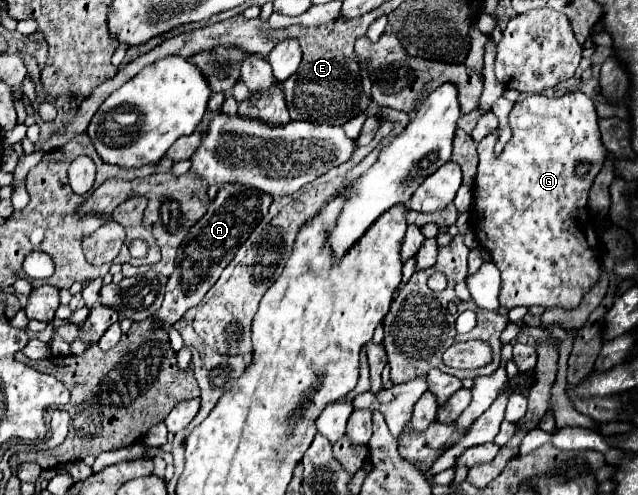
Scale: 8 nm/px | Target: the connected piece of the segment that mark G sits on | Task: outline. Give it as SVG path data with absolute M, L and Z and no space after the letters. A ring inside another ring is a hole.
M566 92L556 98L544 94L530 94L516 102L508 124L512 138L500 156L494 156L494 144L498 130L478 142L478 174L472 192L470 222L476 232L478 244L490 252L492 262L502 274L500 306L542 306L542 308L576 308L584 294L600 280L600 240L596 224L592 222L592 210L588 204L588 192L594 176L602 170L606 158L606 146L602 144L598 130L598 112L594 100L584 92ZM576 162L590 162L590 174L586 178L574 176Z

